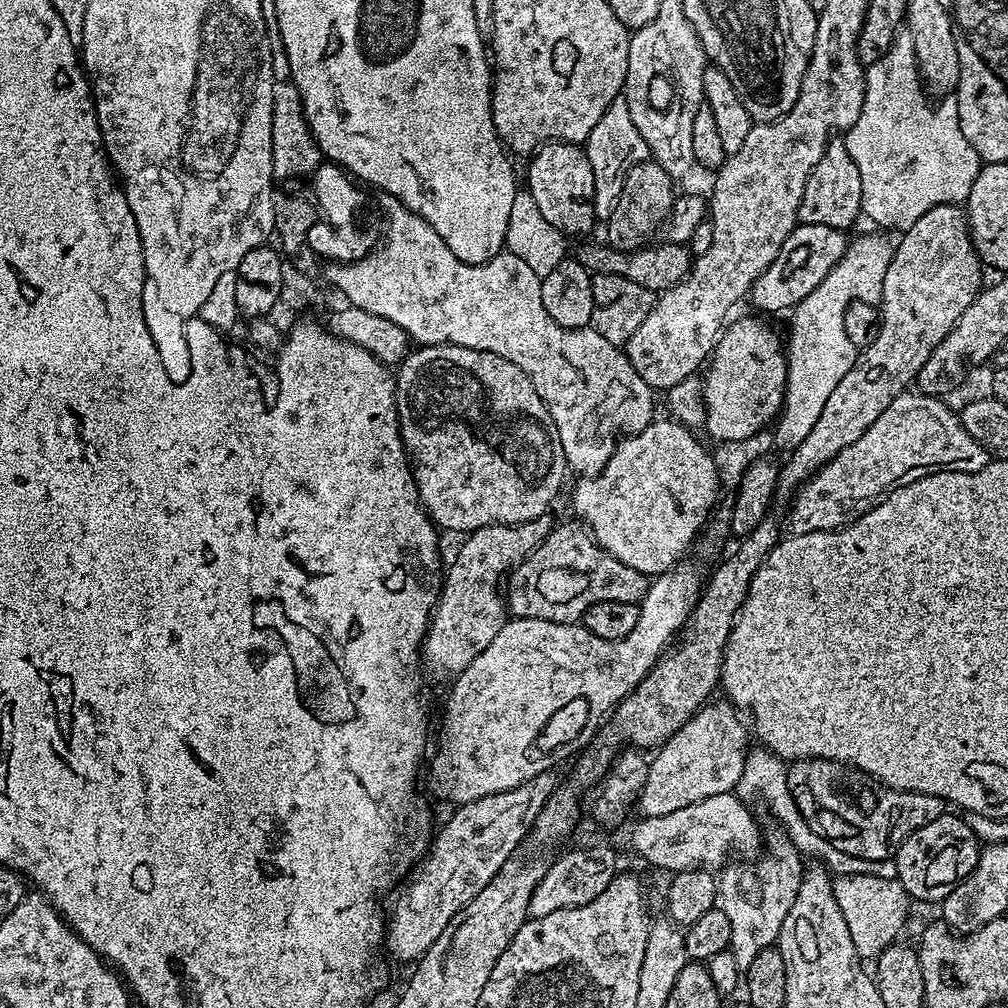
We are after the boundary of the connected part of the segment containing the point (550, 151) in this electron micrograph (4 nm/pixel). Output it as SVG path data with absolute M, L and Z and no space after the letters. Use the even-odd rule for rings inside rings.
M549 142L541 144L529 160L532 161L528 164L526 191L532 195L534 202L538 202L538 210L542 210L542 218L546 218L550 226L554 226L569 237L576 236L579 232L588 232L594 226L597 227L598 221L594 210L594 170L590 170L588 154L583 147L563 142Z

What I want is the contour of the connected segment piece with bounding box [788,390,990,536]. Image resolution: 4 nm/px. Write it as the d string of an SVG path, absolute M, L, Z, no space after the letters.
M909 390L896 396L886 410L878 417L878 422L854 442L854 446L846 446L828 464L823 464L808 480L800 485L795 493L796 505L788 512L788 524L791 535L801 536L811 532L822 530L834 530L842 528L845 524L867 512L873 502L881 497L907 484L909 480L920 480L923 476L929 476L932 472L973 472L982 470L990 459L990 453L979 444L966 430L966 426L960 421L955 411L944 405L945 401L939 396L926 396L919 390Z

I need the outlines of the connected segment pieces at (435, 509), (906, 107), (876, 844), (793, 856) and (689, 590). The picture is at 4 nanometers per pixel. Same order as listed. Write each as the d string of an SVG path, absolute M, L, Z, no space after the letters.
M430 344L417 347L409 351L408 355L398 365L395 373L396 382L396 412L400 415L400 437L404 443L404 451L408 454L408 463L412 465L412 476L416 479L416 493L420 495L420 502L425 512L431 517L433 524L441 529L449 528L459 534L470 534L482 526L491 524L521 524L530 522L534 518L545 515L548 507L556 500L560 487L564 484L566 461L562 442L558 438L558 430L544 410L544 403L534 390L530 378L514 362L502 358L493 352L474 350L457 344Z
M901 30L885 56L867 65L862 114L858 114L858 122L843 137L844 144L850 150L850 158L854 158L854 166L858 166L858 174L862 174L863 215L869 216L877 224L873 224L877 229L903 230L914 226L914 222L918 222L918 218L934 206L959 205L967 201L970 186L974 186L974 178L978 178L980 173L981 158L974 146L966 142L966 134L962 134L955 99L941 99L944 101L937 108L931 108L927 98L920 69L916 66L912 35Z
M794 760L787 769L790 794L810 830L854 858L891 861L905 838L946 812L941 796L888 788L858 769L848 772L835 760Z
M778 826L773 829L765 833L766 854L755 866L748 864L752 862L729 863L718 876L718 907L730 918L730 951L741 970L748 969L762 950L779 941L782 922L794 904L804 873L803 855L787 832Z
M677 562L670 570L655 577L641 598L640 617L634 630L626 638L607 640L598 638L583 623L559 624L553 620L539 620L536 616L517 616L505 619L502 630L490 641L490 646L466 666L451 681L452 693L444 704L444 721L440 724L440 741L432 756L432 788L452 806L472 806L475 800L487 796L500 796L531 782L548 768L545 749L538 743L540 734L554 713L562 710L566 702L585 700L593 721L603 721L612 709L625 700L646 678L656 661L672 642L672 635L687 625L688 617L700 601L702 578L692 564Z

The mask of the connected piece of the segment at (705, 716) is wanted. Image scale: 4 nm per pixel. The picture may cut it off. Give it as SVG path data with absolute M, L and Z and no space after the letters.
M709 702L699 708L666 743L655 749L656 757L651 757L648 777L638 797L641 817L665 816L702 798L735 789L750 751L750 732L745 721L740 721L741 713L731 703L723 703Z

